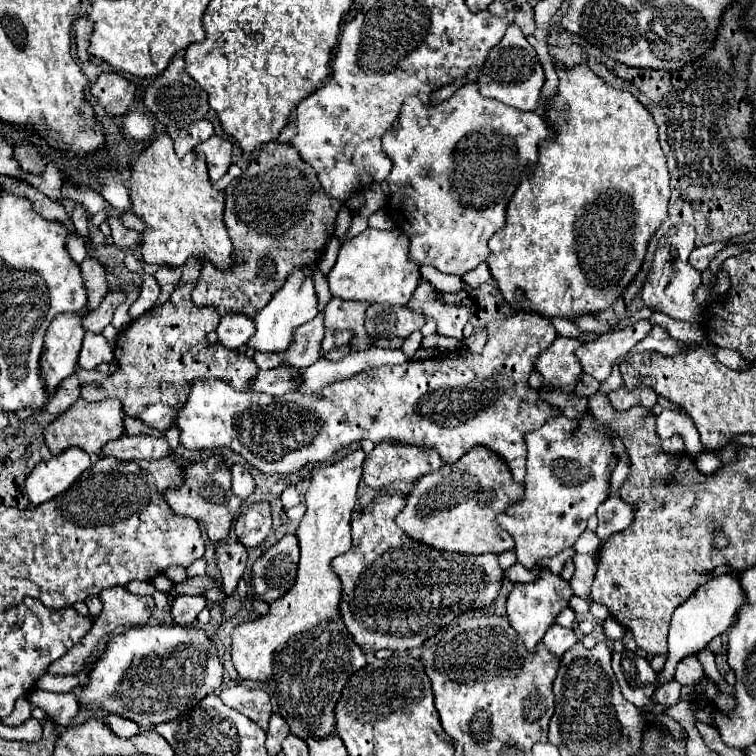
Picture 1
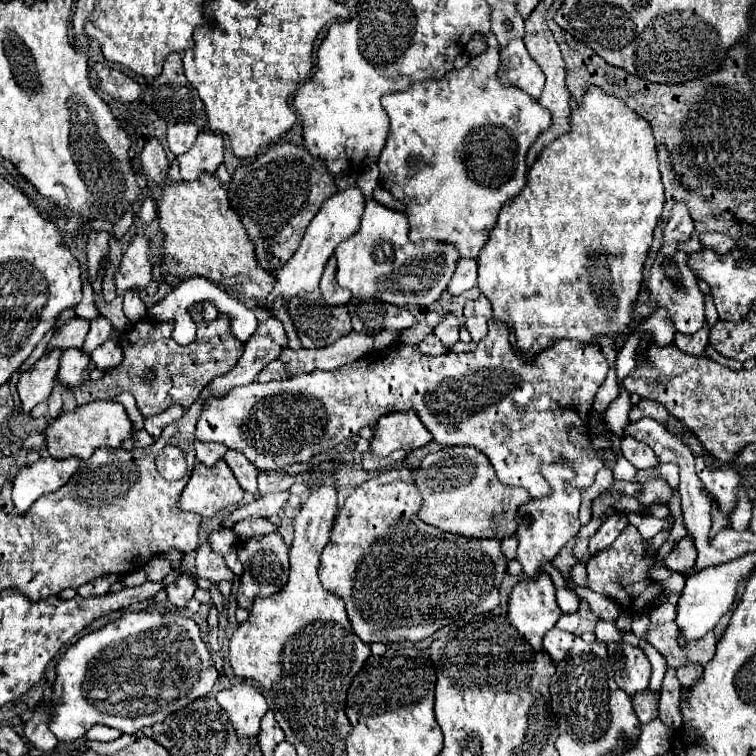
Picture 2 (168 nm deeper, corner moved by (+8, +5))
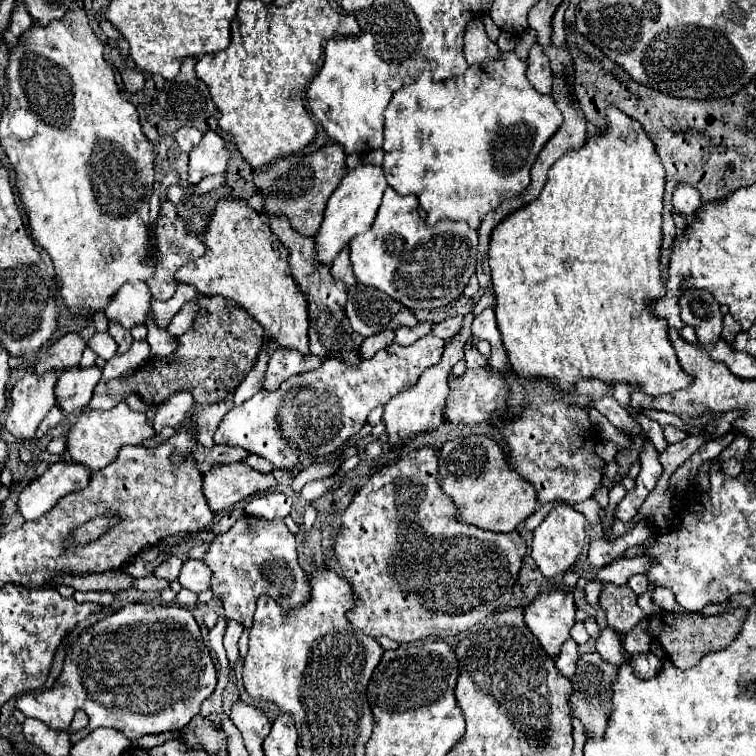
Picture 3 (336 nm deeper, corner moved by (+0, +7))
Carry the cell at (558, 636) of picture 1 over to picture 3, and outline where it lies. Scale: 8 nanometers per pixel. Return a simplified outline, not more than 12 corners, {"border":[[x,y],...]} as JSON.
{"border":[[563,643],[555,665],[567,679],[575,675],[579,661],[577,643]]}

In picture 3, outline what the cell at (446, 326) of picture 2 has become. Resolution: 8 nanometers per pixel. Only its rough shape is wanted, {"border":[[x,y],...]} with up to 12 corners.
{"border":[[465,349],[465,365],[487,369],[487,359],[475,349]]}

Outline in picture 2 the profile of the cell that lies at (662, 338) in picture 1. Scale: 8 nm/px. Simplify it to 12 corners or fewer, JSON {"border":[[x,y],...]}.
{"border":[[709,325],[697,333],[675,333],[673,345],[689,355],[703,355]]}

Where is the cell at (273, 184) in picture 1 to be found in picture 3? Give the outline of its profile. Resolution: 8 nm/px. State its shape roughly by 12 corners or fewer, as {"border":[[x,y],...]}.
{"border":[[343,147],[289,155],[255,177],[269,215],[315,235],[347,173]]}

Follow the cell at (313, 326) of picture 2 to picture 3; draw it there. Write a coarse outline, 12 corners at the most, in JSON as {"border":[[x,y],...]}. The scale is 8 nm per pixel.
{"border":[[285,215],[271,231],[309,299],[311,353],[361,363],[361,335],[345,315],[347,287],[315,259],[315,235]]}

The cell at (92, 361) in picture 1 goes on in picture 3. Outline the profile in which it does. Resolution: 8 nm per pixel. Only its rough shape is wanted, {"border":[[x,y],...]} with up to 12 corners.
{"border":[[73,367],[55,385],[65,415],[87,407],[101,369]]}

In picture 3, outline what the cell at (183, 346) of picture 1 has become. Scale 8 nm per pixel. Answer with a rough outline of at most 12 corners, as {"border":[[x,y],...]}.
{"border":[[203,299],[191,331],[131,379],[99,383],[89,407],[129,395],[159,405],[231,397],[265,331],[223,299]]}

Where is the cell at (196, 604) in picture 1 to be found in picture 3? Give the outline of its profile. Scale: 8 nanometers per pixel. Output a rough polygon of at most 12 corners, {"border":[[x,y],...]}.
{"border":[[187,559],[179,583],[189,591],[211,587],[211,569],[203,561]]}

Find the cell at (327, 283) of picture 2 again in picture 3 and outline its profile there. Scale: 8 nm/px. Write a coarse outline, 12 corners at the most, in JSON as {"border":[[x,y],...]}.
{"border":[[349,245],[335,257],[331,275],[347,287],[355,285],[349,263]]}

